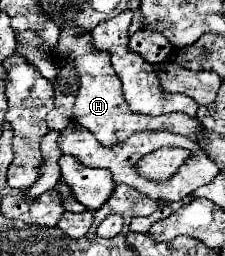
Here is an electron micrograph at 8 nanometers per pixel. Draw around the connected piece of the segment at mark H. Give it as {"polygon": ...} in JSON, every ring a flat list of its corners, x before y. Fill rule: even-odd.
{"polygon":[[58,19,56,25,60,27,60,43,56,45,56,53,62,61,68,61,74,67,80,79,80,89,76,93,76,103,72,109,74,121,78,121,82,127,92,131,100,145,114,147,118,143,124,143,132,133,138,133,138,131,172,131,176,135,200,139,198,135,204,131,204,125,196,117,182,115,182,113,168,113,158,117,132,113,124,101,122,83,108,59,108,51,96,49,92,45,92,35,80,29,72,19]]}

